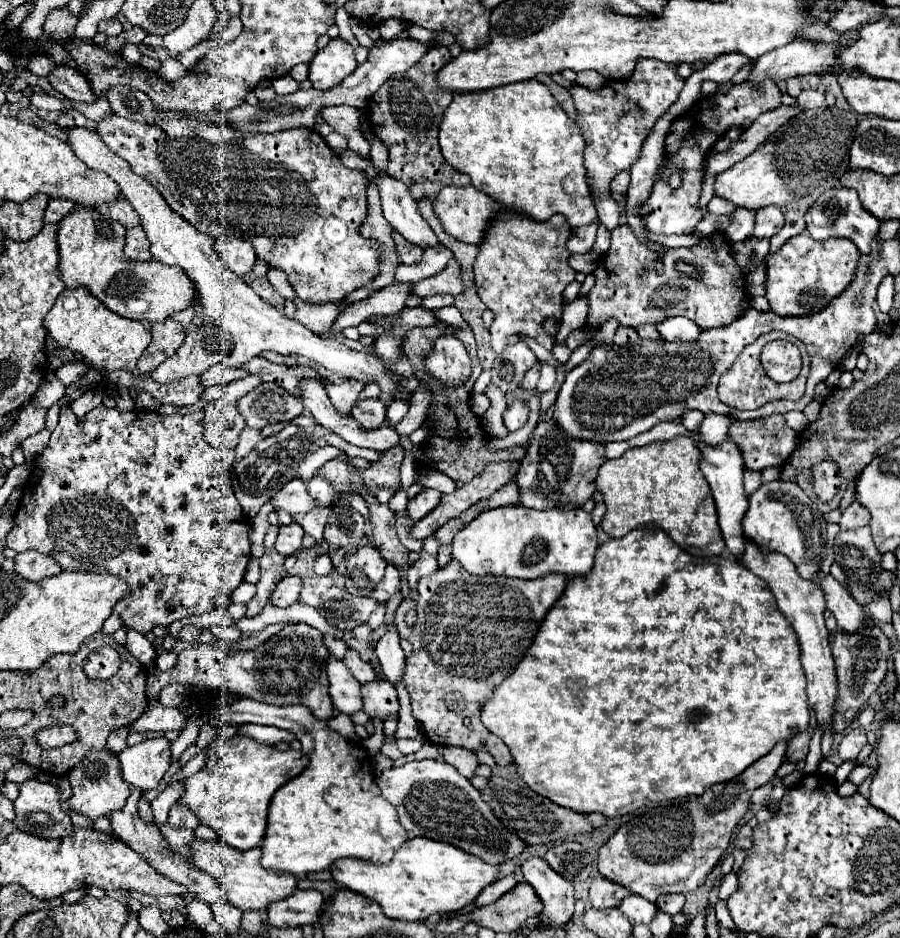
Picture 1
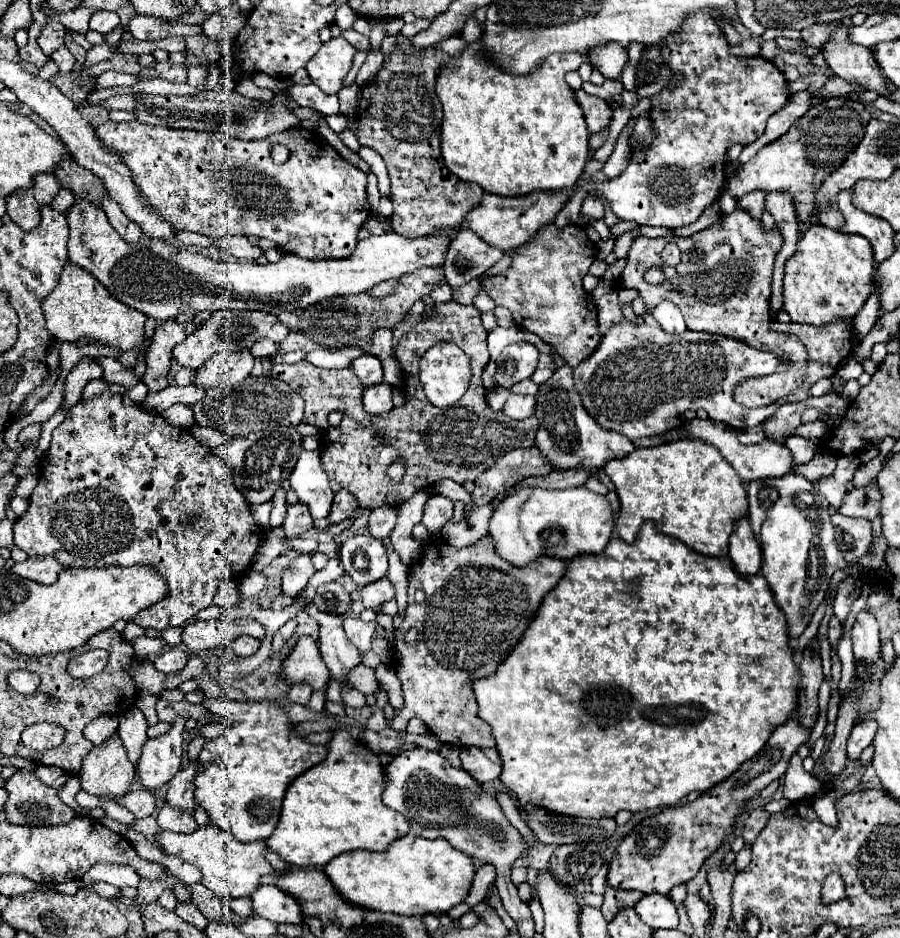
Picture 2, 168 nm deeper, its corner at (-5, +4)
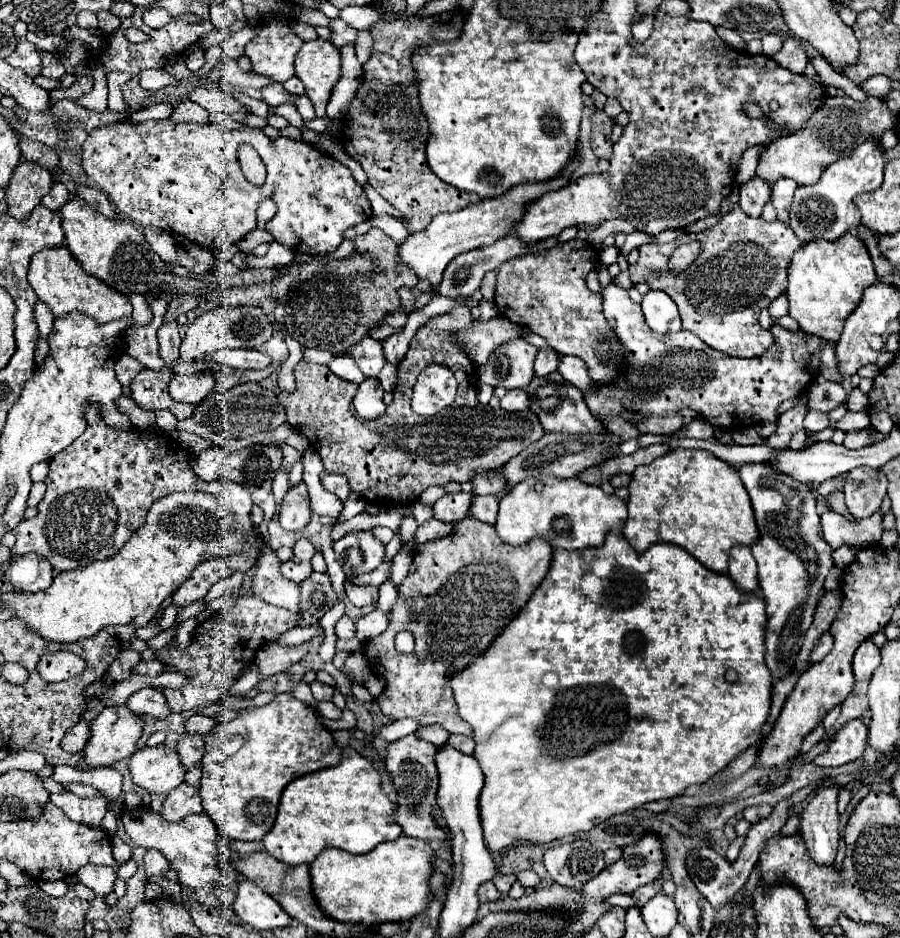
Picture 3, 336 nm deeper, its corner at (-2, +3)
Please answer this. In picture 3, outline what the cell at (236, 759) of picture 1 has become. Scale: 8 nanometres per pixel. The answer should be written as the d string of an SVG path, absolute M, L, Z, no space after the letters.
M278 694L276 700L262 708L246 708L236 720L226 724L216 724L206 736L206 752L202 758L202 778L200 778L200 798L204 812L212 818L218 832L232 840L256 840L260 842L264 834L274 826L280 794L298 776L332 768L340 762L342 748L332 738L332 732L320 724L320 716L296 700L292 694Z

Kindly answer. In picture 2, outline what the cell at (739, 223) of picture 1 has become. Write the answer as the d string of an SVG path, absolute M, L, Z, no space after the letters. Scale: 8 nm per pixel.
M755 191L755 193L747 193L739 199L739 205L745 213L749 213L753 219L761 219L765 207L763 207L763 201L765 201L765 193L763 191Z

